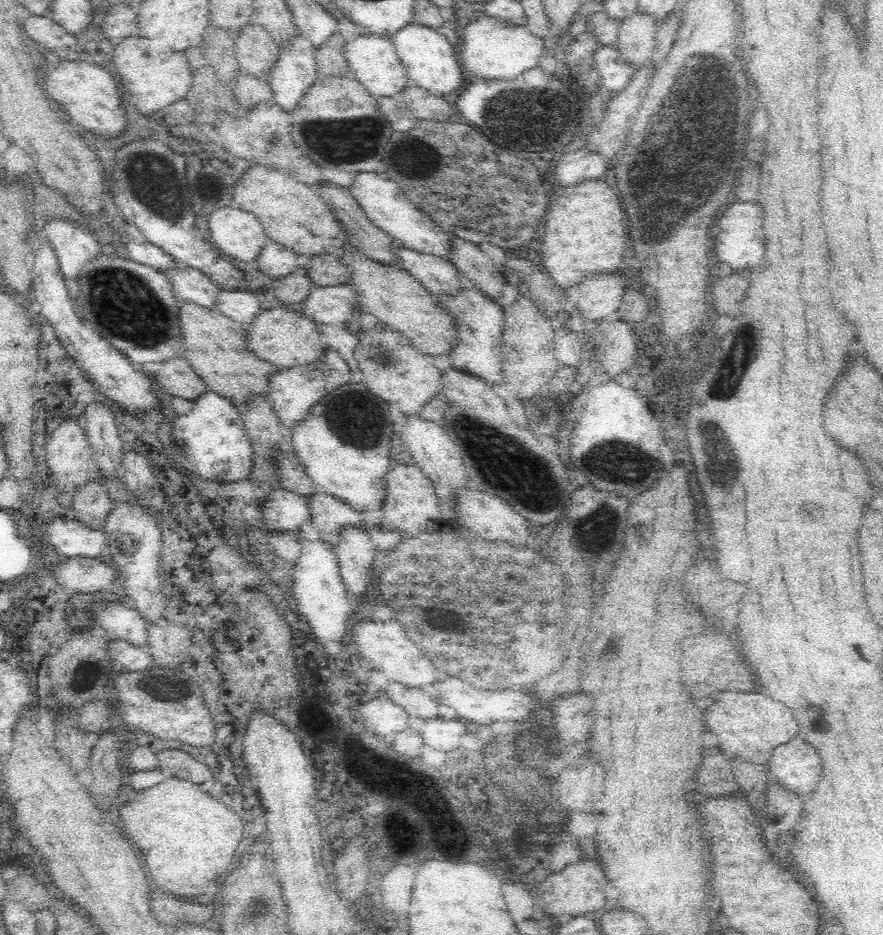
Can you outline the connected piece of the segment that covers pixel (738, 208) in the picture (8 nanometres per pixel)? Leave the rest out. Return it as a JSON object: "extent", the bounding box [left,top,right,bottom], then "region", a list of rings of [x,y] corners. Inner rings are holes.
{"extent":[711,202,765,273],"region":[[[757,202],[730,203],[730,206],[720,213],[718,233],[711,239],[711,246],[716,248],[717,257],[726,266],[730,266],[732,273],[758,266],[764,256],[765,246],[762,212]]]}

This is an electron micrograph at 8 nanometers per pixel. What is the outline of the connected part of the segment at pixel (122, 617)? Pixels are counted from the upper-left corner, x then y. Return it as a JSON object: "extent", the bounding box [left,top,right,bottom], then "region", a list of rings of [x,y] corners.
{"extent":[90,600,147,645],"region":[[[124,600],[114,603],[96,601],[90,607],[92,624],[99,624],[111,639],[126,640],[135,645],[145,644],[147,625],[143,617]]]}

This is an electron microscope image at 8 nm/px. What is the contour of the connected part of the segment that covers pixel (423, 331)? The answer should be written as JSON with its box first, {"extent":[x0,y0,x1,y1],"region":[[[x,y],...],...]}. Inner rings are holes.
{"extent":[333,241,456,354],"region":[[[344,241],[333,253],[346,266],[349,285],[356,295],[360,313],[374,315],[380,324],[404,336],[411,347],[424,354],[448,354],[456,338],[455,320],[440,309],[435,296],[428,293],[420,283],[406,271],[394,264],[382,264],[368,257],[352,242]]]}

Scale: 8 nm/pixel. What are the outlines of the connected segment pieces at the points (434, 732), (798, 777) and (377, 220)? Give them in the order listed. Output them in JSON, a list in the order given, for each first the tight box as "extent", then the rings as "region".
[{"extent":[420,718,466,748],"region":[[[432,718],[426,722],[424,730],[420,732],[422,740],[426,746],[430,748],[454,748],[458,744],[458,738],[466,732],[462,722],[454,722],[454,720],[438,720]]]},{"extent":[766,736,820,794],"region":[[[794,736],[790,742],[780,744],[772,750],[766,762],[768,784],[782,784],[794,794],[808,794],[820,774],[818,754],[810,744]]]},{"extent":[350,171,451,259],"region":[[[380,171],[358,174],[350,186],[351,195],[354,196],[354,200],[363,210],[366,218],[374,226],[383,230],[394,243],[413,251],[448,259],[447,252],[451,249],[449,235],[440,232],[436,223],[400,190],[399,184],[396,184],[394,180],[384,178],[384,174],[378,174],[378,172]]]}]

